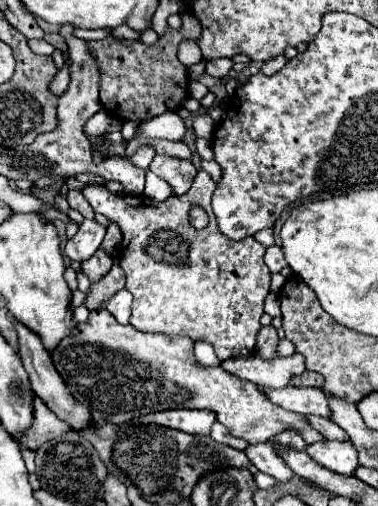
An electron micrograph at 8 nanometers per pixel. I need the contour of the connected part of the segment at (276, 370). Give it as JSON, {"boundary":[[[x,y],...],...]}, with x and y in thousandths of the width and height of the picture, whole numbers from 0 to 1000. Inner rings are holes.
{"boundary":[[[667,698],[651,706],[603,709],[587,717],[587,729],[624,741],[630,749],[693,761],[693,765],[757,765],[767,745],[794,741],[804,725],[804,706],[778,698],[772,706],[730,706],[730,709],[693,709],[688,702]]]}

